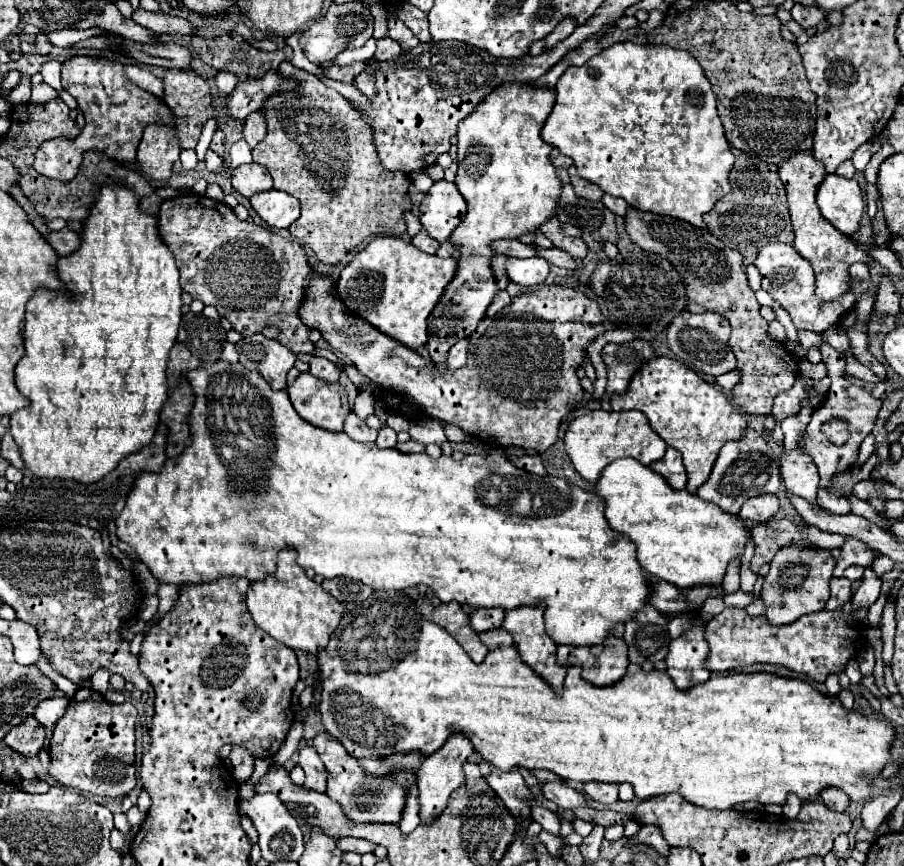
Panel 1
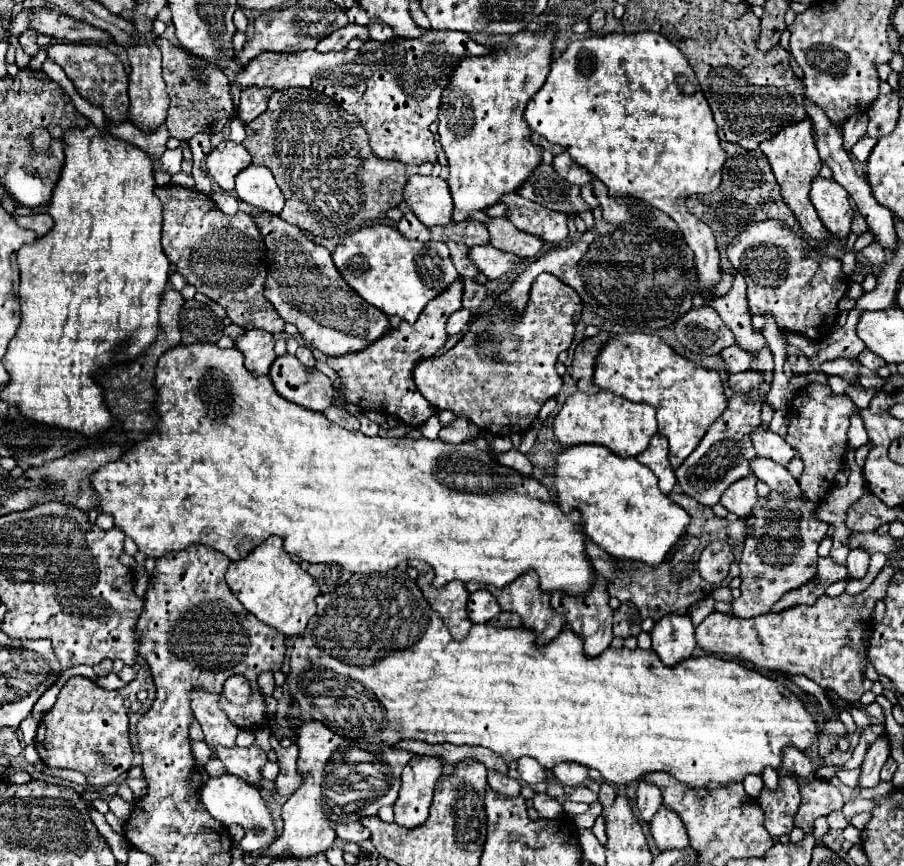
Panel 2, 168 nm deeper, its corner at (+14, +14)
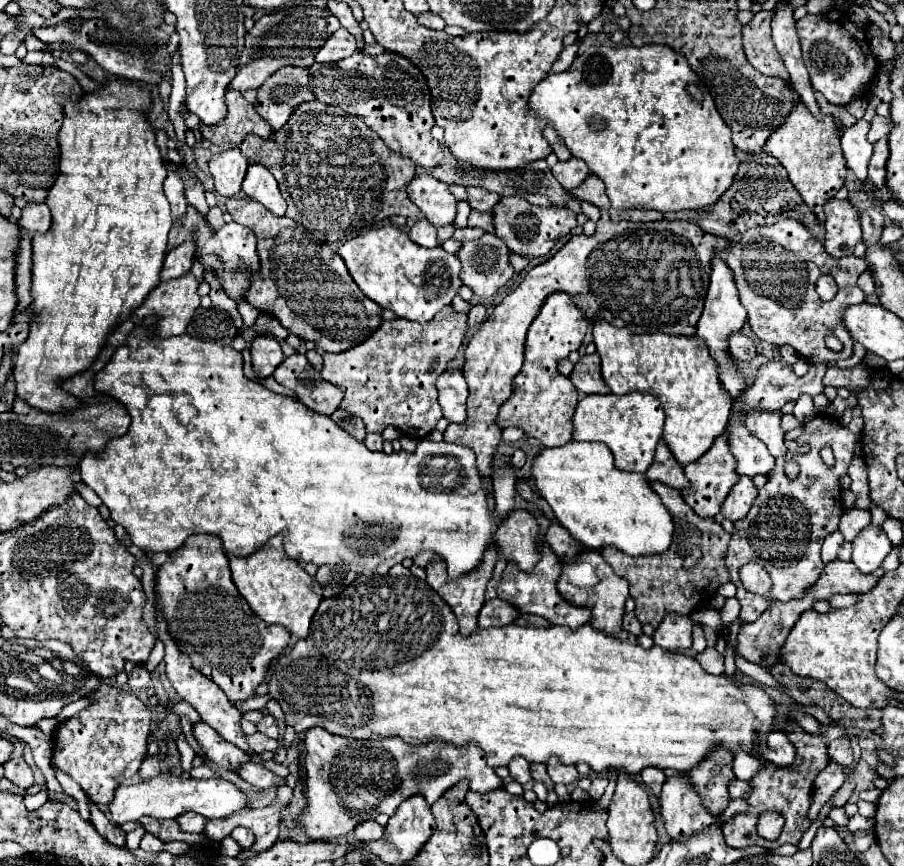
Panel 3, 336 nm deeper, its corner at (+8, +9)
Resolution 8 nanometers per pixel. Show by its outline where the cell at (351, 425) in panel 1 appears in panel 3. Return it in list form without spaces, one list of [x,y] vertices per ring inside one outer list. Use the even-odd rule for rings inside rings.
[[[337,409],[337,411],[331,415],[331,419],[333,419],[341,429],[345,429],[351,437],[355,437],[357,441],[363,441],[363,439],[365,439],[365,425],[363,425],[361,417],[355,417],[355,415],[351,415],[351,413],[343,411],[343,409]]]

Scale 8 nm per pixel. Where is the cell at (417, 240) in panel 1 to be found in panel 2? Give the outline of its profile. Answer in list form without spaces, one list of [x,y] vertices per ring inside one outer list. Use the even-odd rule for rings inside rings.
[[[407,212],[403,214],[401,222],[397,224],[397,230],[409,238],[409,240],[419,240],[419,242],[427,242],[431,240],[431,234],[429,234],[429,228],[425,224],[419,222],[419,218],[413,214],[413,212]]]

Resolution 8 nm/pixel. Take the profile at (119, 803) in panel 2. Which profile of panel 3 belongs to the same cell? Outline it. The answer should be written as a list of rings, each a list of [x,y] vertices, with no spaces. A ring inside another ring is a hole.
[[[161,773],[159,777],[147,781],[147,783],[135,783],[127,787],[115,789],[115,799],[109,805],[113,813],[113,821],[117,825],[123,825],[127,821],[139,821],[143,815],[151,815],[155,819],[169,819],[179,817],[185,811],[195,811],[207,819],[227,819],[229,815],[249,807],[247,795],[243,795],[241,789],[237,789],[233,783],[225,779],[187,779],[181,781],[179,777],[169,777],[167,773]]]

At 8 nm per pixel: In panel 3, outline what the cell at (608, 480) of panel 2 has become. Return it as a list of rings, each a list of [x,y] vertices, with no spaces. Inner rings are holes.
[[[567,443],[561,447],[547,447],[533,463],[533,477],[541,497],[551,505],[555,519],[569,529],[569,533],[589,549],[601,549],[607,545],[617,547],[629,557],[647,557],[665,553],[673,539],[673,517],[653,491],[649,479],[643,473],[629,473],[615,467],[611,451],[599,443]]]

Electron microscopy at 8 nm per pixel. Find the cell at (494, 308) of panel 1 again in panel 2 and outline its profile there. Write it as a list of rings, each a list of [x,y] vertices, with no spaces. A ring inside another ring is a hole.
[[[463,278],[463,306],[465,308],[477,310],[485,298],[487,298],[487,290],[483,284]]]

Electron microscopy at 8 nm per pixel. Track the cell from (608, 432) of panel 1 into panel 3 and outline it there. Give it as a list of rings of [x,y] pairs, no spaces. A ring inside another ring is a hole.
[[[649,393],[627,395],[585,395],[577,403],[573,417],[573,441],[599,441],[605,443],[615,455],[615,463],[621,471],[645,473],[653,461],[655,447],[663,437],[665,413],[655,397]]]

